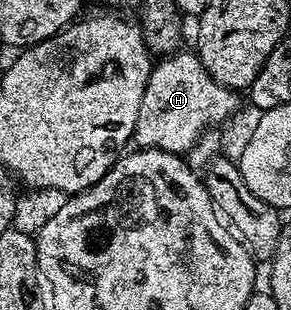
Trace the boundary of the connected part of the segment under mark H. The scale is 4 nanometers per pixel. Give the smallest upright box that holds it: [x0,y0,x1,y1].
[133,50,239,154]

